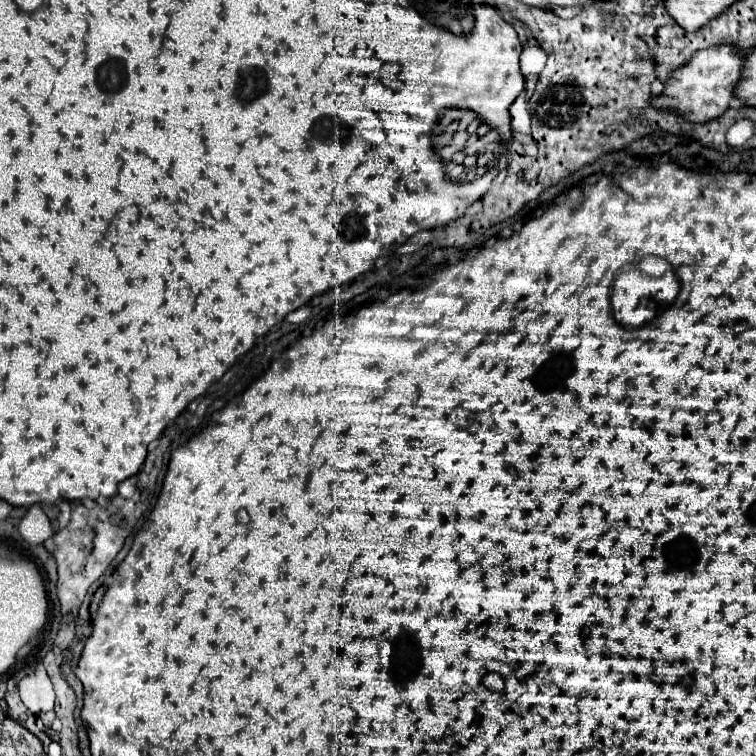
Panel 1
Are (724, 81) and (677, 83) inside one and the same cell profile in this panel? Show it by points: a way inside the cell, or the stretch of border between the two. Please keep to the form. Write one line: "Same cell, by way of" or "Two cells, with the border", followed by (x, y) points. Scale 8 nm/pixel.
Same cell, by way of (712, 80)

